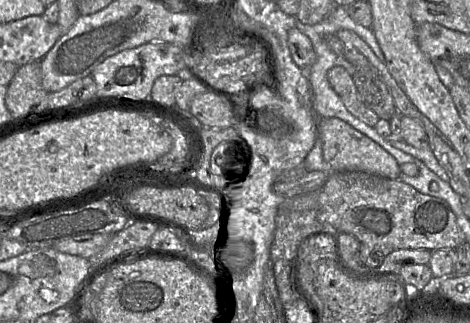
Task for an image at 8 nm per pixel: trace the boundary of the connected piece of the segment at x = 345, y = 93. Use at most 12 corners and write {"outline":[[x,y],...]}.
{"outline":[[341,65],[328,81],[353,116],[375,127],[379,117],[363,103],[353,76]]}

